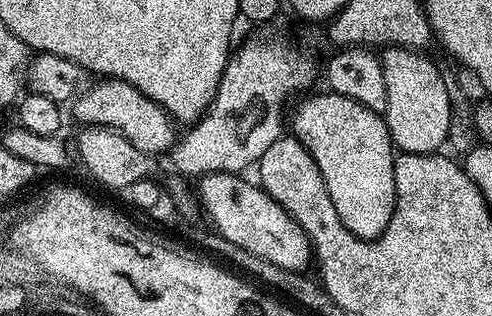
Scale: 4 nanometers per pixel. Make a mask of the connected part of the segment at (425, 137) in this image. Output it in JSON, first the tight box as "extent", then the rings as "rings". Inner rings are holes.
{"extent":[381,45,452,153],"rings":[[[391,45],[381,50],[384,91],[388,91],[386,126],[395,150],[402,153],[437,153],[450,135],[452,104],[442,78],[443,70],[426,58],[427,54]]]}

